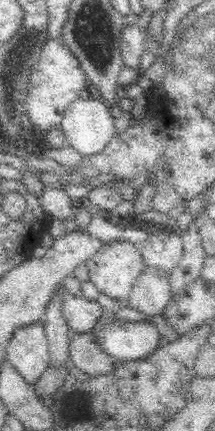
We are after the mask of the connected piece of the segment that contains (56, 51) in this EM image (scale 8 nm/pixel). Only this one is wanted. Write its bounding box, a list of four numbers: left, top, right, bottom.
[26,38,89,132]

